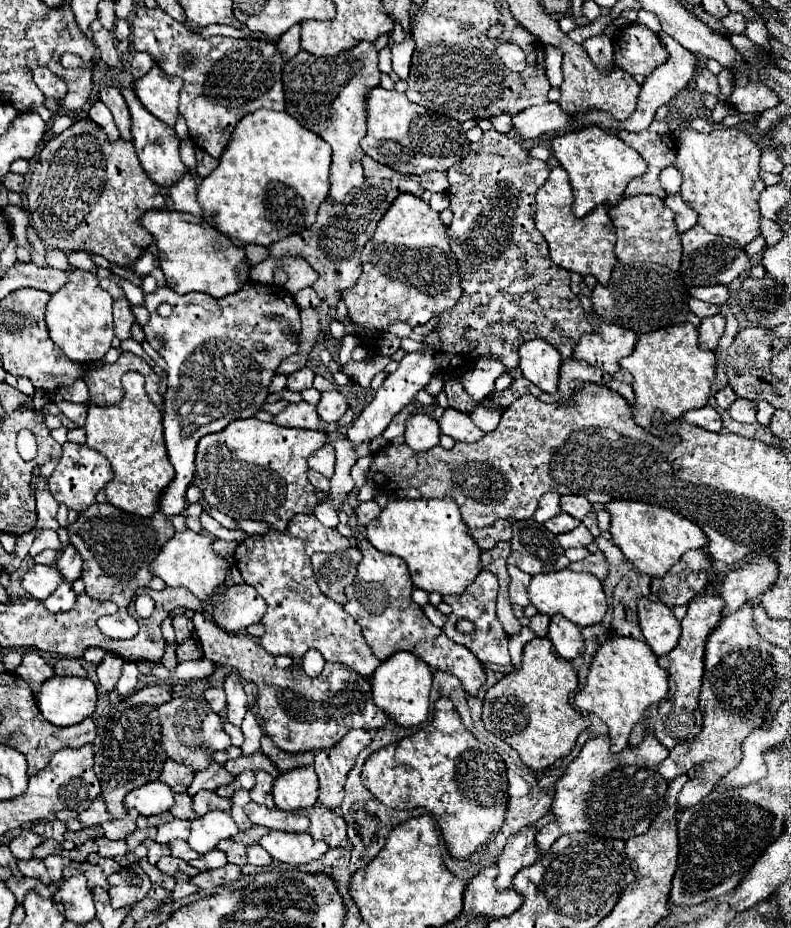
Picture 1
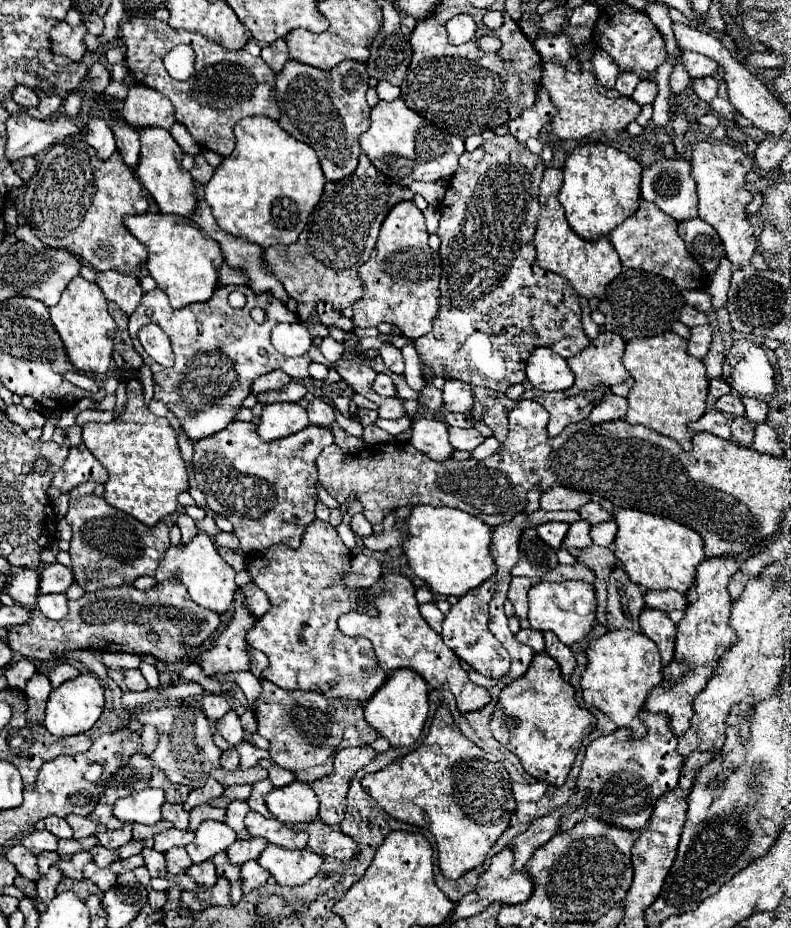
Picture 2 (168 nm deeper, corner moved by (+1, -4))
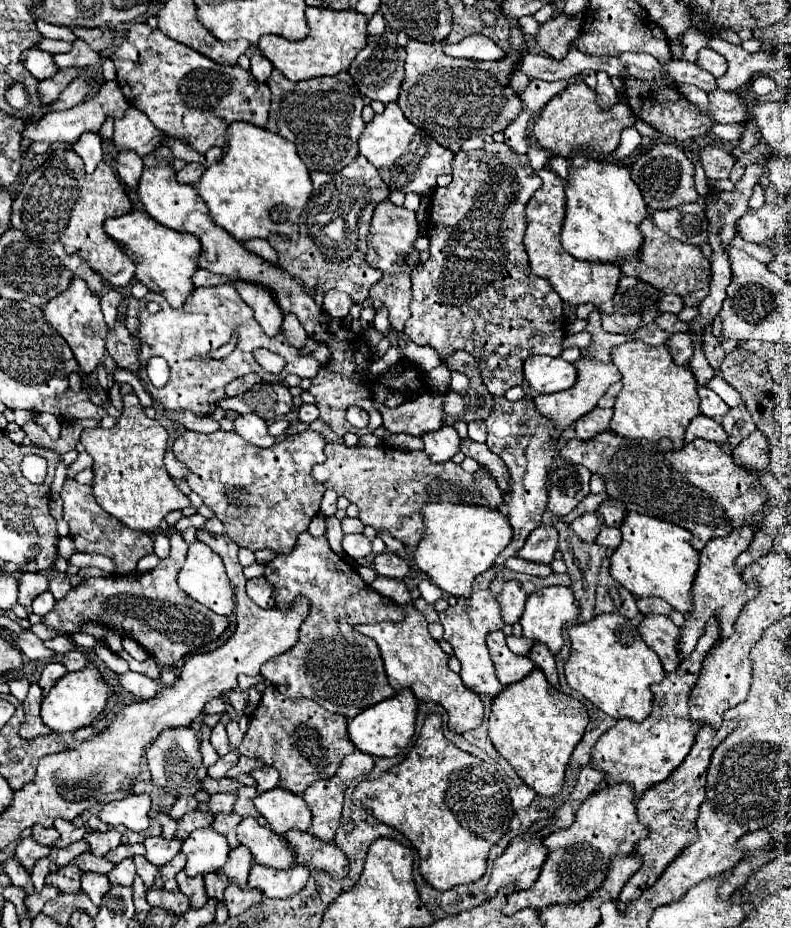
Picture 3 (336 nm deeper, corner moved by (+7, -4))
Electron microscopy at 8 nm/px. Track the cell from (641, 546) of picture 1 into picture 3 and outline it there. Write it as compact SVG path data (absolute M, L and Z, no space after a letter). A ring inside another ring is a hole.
M629 512L625 516L625 524L621 526L621 532L623 532L623 542L611 554L611 576L637 598L657 596L669 602L673 610L679 610L681 614L689 614L693 610L691 586L693 586L693 578L699 566L699 552L691 546L691 534L685 528L675 526L671 522L651 518L645 514L635 514L635 512Z

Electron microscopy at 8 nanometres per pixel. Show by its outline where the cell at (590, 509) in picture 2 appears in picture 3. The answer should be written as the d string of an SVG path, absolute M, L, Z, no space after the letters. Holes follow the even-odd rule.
M609 498L607 502L603 502L603 504L599 506L597 512L605 518L605 526L615 526L615 528L619 528L619 526L623 524L623 518L625 518L625 514L627 514L627 508L625 508L625 504L623 504L621 500Z

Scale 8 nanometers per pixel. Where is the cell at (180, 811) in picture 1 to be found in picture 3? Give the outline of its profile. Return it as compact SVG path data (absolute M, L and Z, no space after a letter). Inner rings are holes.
M153 814L153 820L155 820L155 822L159 822L159 824L161 824L161 828L163 828L163 834L161 834L161 836L165 836L167 840L173 840L173 838L175 838L177 820L169 818L167 814Z

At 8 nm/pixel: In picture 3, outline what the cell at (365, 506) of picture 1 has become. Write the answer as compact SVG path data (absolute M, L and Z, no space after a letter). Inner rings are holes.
M343 518L341 520L341 528L343 528L343 532L345 534L361 534L363 532L363 524L361 524L361 520L357 520L357 518Z

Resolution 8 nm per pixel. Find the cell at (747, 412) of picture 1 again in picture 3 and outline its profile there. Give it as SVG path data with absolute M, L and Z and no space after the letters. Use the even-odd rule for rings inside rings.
M701 386L701 388L697 388L697 392L699 392L699 398L701 398L701 406L699 408L701 408L703 416L719 420L721 416L725 416L729 412L729 406L713 390Z

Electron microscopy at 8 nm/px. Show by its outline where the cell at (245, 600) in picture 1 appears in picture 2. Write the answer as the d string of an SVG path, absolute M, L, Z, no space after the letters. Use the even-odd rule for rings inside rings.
M247 584L243 586L243 594L245 594L245 606L249 608L251 616L261 618L269 608L269 598L265 596L265 592L255 588L255 584Z

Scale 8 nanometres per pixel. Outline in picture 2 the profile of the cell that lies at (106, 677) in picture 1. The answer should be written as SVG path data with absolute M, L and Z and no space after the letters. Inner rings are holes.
M123 670L123 682L131 692L143 692L147 688L147 682L140 670Z

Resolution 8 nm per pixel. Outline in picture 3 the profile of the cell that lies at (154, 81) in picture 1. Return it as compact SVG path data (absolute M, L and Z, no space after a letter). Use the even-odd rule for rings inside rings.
M131 106L123 118L115 120L113 142L117 150L133 150L143 158L163 144L163 134L153 128L151 120L141 110Z

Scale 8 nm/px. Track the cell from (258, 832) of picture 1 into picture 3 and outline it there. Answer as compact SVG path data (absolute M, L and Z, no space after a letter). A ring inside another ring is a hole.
M239 846L239 848L235 848L235 850L229 852L229 858L227 858L225 866L219 872L225 874L233 884L237 884L237 886L243 888L247 884L249 870L251 870L249 850L245 846Z

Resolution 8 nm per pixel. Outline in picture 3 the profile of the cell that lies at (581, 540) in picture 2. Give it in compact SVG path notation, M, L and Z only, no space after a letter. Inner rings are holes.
M599 512L583 514L583 516L575 518L571 524L573 524L573 530L577 532L577 536L581 536L581 540L589 540L589 542L593 542L597 538L597 534L601 532L601 528L605 526L603 516L599 516Z

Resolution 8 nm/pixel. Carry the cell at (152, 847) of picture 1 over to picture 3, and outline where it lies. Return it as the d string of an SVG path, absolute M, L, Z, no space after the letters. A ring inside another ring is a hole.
M135 856L133 862L135 862L137 874L141 876L145 888L161 888L161 876L159 876L159 868L157 866L149 864L145 860L145 856Z

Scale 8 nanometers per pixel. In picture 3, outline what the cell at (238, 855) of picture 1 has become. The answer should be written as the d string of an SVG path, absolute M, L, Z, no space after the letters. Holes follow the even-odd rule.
M213 874L213 876L203 876L205 878L205 890L207 890L207 896L209 898L215 898L215 900L223 900L223 892L225 888L229 886L229 880L221 874Z

